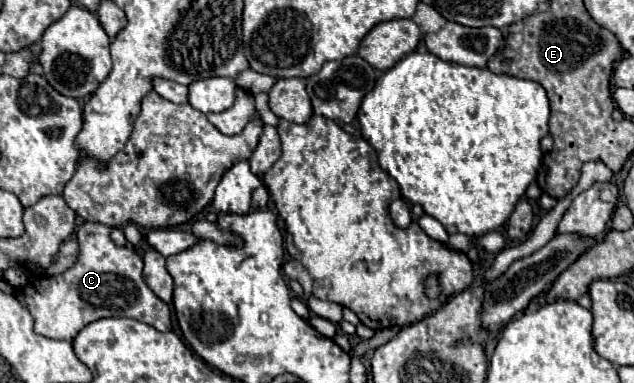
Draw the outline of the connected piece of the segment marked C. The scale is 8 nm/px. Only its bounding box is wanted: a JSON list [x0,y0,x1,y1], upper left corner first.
[16,222,172,342]

